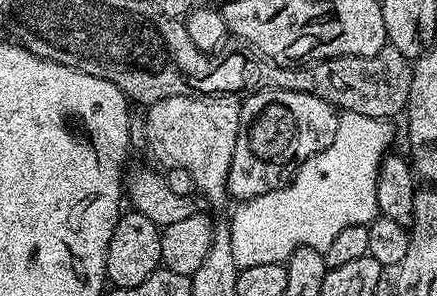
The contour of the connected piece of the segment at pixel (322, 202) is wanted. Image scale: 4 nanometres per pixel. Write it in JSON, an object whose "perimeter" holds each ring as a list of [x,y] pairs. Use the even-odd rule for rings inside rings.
{"perimeter":[[[342,112],[338,119],[338,129],[334,141],[321,153],[315,154],[300,165],[291,180],[280,189],[261,194],[249,200],[242,200],[233,213],[233,222],[228,222],[231,231],[231,251],[235,251],[238,270],[260,267],[263,263],[280,265],[289,260],[296,249],[305,245],[324,251],[331,247],[335,235],[347,227],[368,225],[378,216],[376,187],[381,160],[387,155],[393,141],[393,129],[388,120],[367,115]]]}

